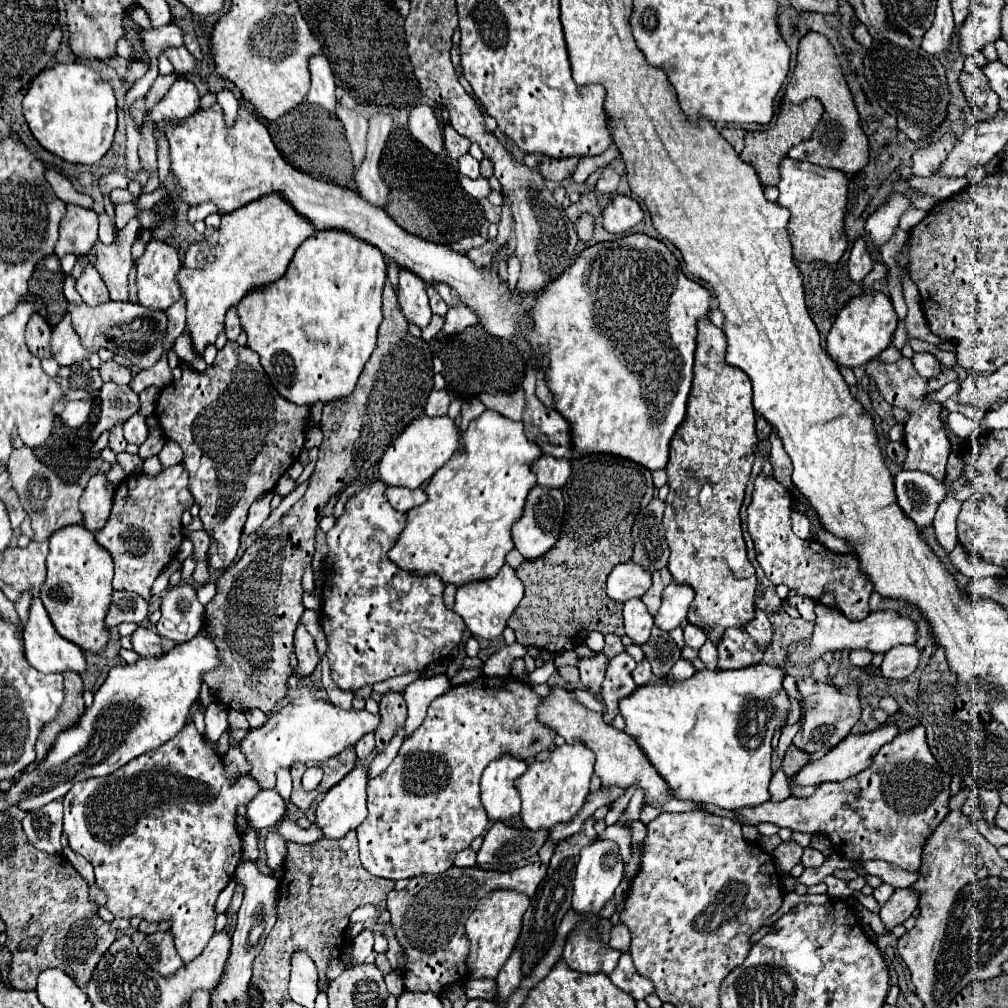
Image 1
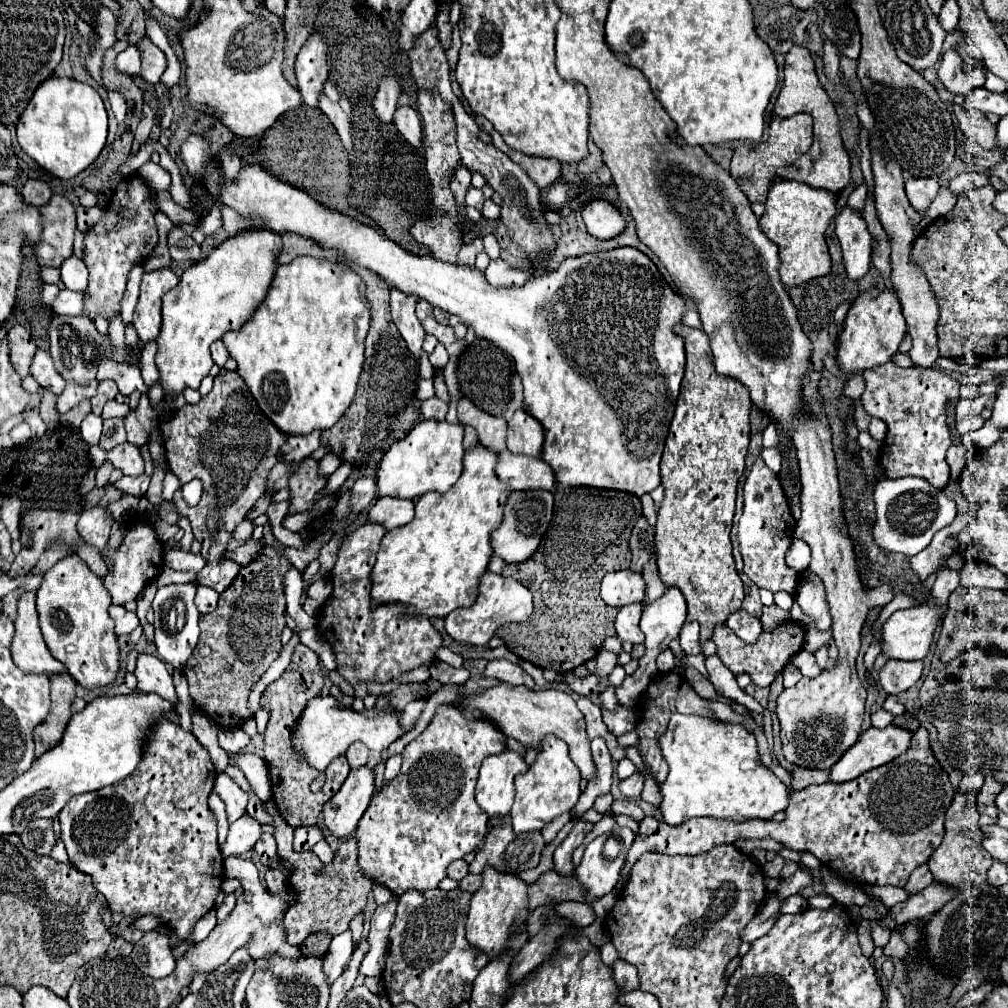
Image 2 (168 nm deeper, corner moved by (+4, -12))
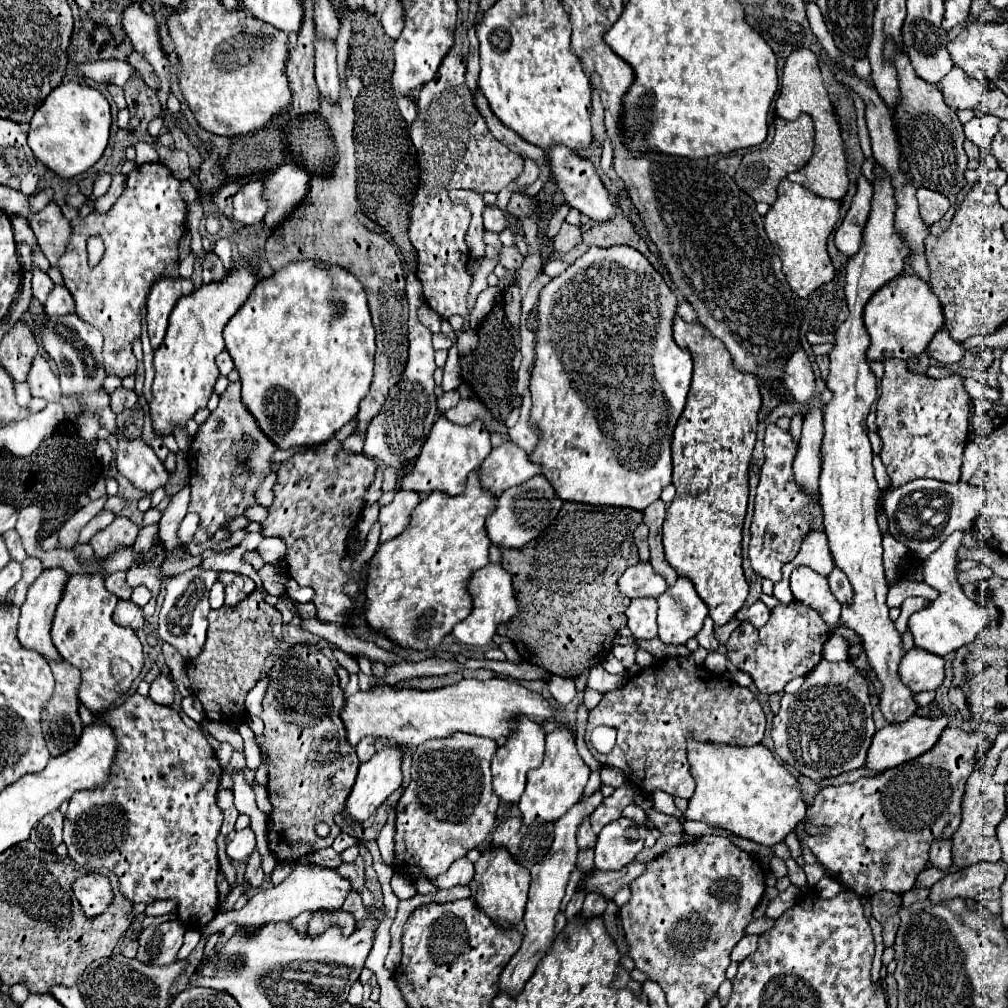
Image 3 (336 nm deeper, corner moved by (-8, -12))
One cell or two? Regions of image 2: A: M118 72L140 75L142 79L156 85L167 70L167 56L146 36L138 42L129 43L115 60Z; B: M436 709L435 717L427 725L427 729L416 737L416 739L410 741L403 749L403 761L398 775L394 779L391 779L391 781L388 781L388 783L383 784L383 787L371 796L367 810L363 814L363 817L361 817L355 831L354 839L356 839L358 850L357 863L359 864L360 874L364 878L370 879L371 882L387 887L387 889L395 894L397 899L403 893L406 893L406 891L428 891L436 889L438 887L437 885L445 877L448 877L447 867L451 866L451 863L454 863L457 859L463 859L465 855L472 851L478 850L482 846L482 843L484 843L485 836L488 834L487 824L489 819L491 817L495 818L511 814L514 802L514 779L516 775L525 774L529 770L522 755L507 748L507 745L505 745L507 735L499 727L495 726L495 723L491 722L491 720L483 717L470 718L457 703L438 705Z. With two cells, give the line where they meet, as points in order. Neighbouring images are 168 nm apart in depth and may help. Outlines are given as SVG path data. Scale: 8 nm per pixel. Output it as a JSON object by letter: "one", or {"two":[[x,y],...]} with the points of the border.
{"A":{"two":[[138,42],[137,46],[141,52],[140,74]]},"B":{"two":[[507,749],[489,755],[480,765],[477,774],[474,798],[489,818]]}}

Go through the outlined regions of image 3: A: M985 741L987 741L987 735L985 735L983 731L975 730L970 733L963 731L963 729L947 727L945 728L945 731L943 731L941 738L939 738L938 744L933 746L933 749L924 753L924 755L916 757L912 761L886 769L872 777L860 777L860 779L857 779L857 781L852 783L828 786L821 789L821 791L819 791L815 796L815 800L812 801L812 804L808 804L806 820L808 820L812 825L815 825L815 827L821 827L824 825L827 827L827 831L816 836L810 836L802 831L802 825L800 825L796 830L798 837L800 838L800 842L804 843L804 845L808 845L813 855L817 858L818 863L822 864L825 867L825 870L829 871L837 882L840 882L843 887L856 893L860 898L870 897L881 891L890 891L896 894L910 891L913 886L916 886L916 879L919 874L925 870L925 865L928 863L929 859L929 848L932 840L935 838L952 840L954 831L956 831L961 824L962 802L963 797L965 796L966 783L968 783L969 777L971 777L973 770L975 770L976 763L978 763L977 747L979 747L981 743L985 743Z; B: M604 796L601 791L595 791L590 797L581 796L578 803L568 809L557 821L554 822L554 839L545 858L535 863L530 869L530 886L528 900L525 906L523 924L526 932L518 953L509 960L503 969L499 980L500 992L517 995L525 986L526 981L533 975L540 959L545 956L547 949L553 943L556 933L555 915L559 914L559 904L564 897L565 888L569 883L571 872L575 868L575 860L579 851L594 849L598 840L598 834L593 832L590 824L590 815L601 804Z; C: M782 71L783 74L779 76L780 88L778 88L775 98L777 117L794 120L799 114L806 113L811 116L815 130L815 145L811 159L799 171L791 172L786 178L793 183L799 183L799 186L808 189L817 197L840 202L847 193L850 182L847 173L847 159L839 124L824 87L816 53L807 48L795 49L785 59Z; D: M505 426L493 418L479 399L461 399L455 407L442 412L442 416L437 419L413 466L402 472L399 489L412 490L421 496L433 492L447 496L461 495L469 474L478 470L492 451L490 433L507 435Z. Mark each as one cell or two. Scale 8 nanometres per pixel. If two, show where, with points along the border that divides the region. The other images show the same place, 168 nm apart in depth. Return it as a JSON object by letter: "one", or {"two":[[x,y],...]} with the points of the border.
{"A":"one","B":{"two":[[589,816],[578,826],[575,836],[579,850]]},"C":"one","D":{"two":[[441,416],[457,424],[468,424],[478,418],[490,432]]}}

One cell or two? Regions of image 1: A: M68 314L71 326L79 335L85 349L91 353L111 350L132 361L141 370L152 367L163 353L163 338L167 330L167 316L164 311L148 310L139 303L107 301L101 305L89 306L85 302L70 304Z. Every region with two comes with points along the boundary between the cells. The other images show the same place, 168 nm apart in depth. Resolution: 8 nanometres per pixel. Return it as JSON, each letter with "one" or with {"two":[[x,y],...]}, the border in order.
{"A":"one"}

